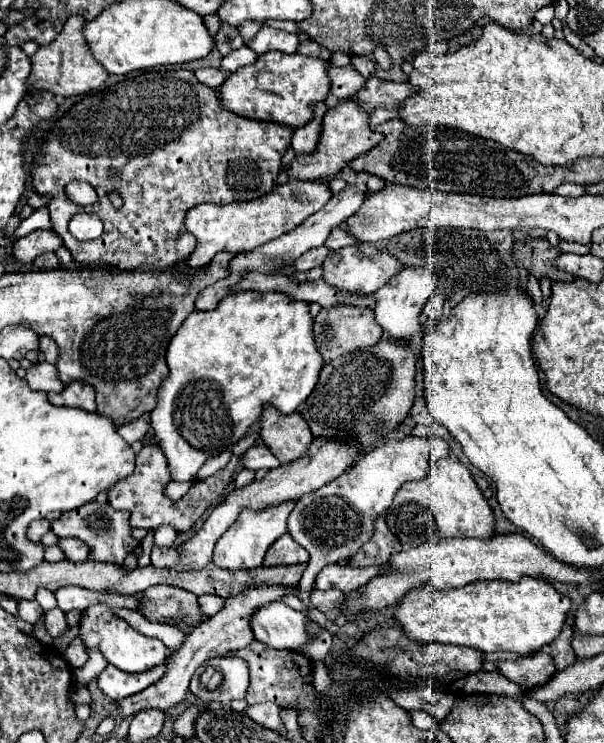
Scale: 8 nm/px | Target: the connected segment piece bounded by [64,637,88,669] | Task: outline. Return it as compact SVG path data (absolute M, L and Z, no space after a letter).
M76 637L72 643L70 643L70 647L66 649L66 659L68 659L68 663L76 669L76 667L82 667L86 661L88 661L88 653L84 651L84 645L82 645L82 641Z

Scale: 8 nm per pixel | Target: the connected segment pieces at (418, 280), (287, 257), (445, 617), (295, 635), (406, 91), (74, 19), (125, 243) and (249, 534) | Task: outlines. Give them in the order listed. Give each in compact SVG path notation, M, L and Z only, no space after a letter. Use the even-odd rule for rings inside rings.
M402 267L402 271L398 271L398 275L394 275L384 287L370 293L376 301L374 313L378 325L394 339L410 339L414 333L422 329L422 325L418 323L418 313L426 305L428 297L434 293L436 283L438 277L424 267Z
M346 185L340 193L332 195L332 199L330 199L320 211L316 211L314 215L310 215L310 217L308 217L302 225L298 225L294 231L290 231L290 233L286 233L286 235L282 235L282 237L278 237L278 239L274 239L274 241L270 241L270 243L266 243L266 245L262 245L262 247L250 251L250 253L240 253L240 255L236 255L236 257L232 259L232 263L230 263L230 269L232 269L230 277L226 277L226 279L222 279L222 281L214 283L214 285L210 285L210 287L206 287L202 293L200 293L200 297L196 299L196 303L194 303L196 309L198 309L198 311L214 309L214 305L216 305L222 297L228 295L228 287L236 285L244 273L248 273L248 271L272 273L272 271L276 271L276 269L288 265L290 261L294 261L294 259L296 259L298 255L302 255L304 251L308 251L308 249L312 249L312 247L324 245L324 241L326 241L326 237L330 235L330 231L332 231L334 227L340 227L350 215L354 215L354 213L360 209L360 205L364 203L364 199L366 199L368 193L370 193L370 191L368 191L366 187Z
M534 577L520 581L476 581L458 589L438 591L434 585L420 585L404 595L396 605L394 619L406 637L416 643L464 645L482 653L514 651L536 653L552 643L566 621L570 599L560 595L550 583Z
M268 603L252 617L252 629L258 641L272 649L296 651L312 637L306 629L306 615L284 603Z
M372 75L362 91L354 95L354 103L358 103L362 109L366 109L368 123L374 129L376 125L390 121L396 117L396 105L402 103L406 97L414 95L418 89L412 87L408 81L394 83L394 81L382 81L376 75Z
M72 15L64 23L64 29L56 35L56 39L50 45L38 47L38 51L34 53L32 71L28 75L30 89L50 91L54 95L70 97L70 95L80 95L80 93L98 89L108 79L108 71L100 63L94 61L84 37L82 37L82 25L84 25L84 19L80 15Z
M162 69L162 71L146 71L134 77L126 77L114 85L108 85L92 95L86 95L82 101L74 103L58 121L56 125L48 131L46 139L40 143L34 161L32 161L32 187L38 195L48 197L48 211L50 211L50 221L52 221L52 229L62 237L64 247L68 245L72 259L80 265L88 265L88 267L120 267L120 269L164 269L174 265L180 259L186 259L186 255L190 255L190 251L194 251L194 237L188 235L184 223L186 211L190 211L192 207L200 205L200 203L230 203L230 201L252 201L268 191L274 189L274 185L278 183L278 173L280 173L280 159L284 155L284 151L290 145L290 137L292 131L288 127L282 127L278 123L262 123L262 121L252 121L252 119L244 119L238 117L234 113L228 113L226 109L222 109L220 99L216 97L216 91L198 83L198 79L194 77L192 71L174 71L174 69ZM72 181L86 181L90 183L96 193L98 193L98 203L96 207L80 207L74 201L68 199L66 195L66 185ZM110 191L118 191L124 197L124 205L120 209L116 209L110 201L108 201L108 193ZM96 209L96 215L102 219L104 223L104 233L94 239L94 241L78 241L68 233L68 221L72 215L80 213L80 211L88 211L92 213Z
M280 503L280 507L270 507L270 511L242 511L242 515L232 523L232 527L218 539L214 547L212 563L222 569L254 569L262 565L266 549L286 533L286 519L296 503Z

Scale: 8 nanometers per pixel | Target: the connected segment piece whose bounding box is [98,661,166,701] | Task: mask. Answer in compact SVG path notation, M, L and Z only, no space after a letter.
M166 661L160 663L158 667L152 667L150 671L138 673L138 675L130 675L130 673L126 673L126 671L118 671L118 667L108 665L108 667L100 673L98 683L100 683L100 689L102 689L110 699L118 701L118 699L124 699L126 695L140 693L140 691L144 691L146 687L154 685L164 673L166 673Z

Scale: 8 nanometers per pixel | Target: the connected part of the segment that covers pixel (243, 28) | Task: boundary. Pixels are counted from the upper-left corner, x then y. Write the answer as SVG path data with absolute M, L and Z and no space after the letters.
M246 21L239 27L239 32L244 42L247 43L254 37L254 35L259 31L260 27L262 26L261 23L253 22L253 21Z

